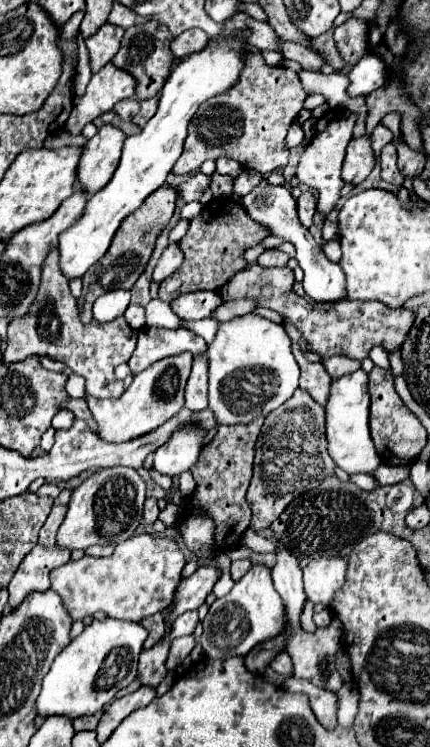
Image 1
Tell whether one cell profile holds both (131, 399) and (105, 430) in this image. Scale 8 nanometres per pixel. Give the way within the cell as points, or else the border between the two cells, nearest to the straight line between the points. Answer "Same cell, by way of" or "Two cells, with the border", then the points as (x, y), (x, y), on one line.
Same cell, by way of (126, 418)

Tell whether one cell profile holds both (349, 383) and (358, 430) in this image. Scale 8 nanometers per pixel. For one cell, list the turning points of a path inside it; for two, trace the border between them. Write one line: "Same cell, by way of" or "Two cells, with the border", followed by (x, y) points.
Same cell, by way of (345, 412)

